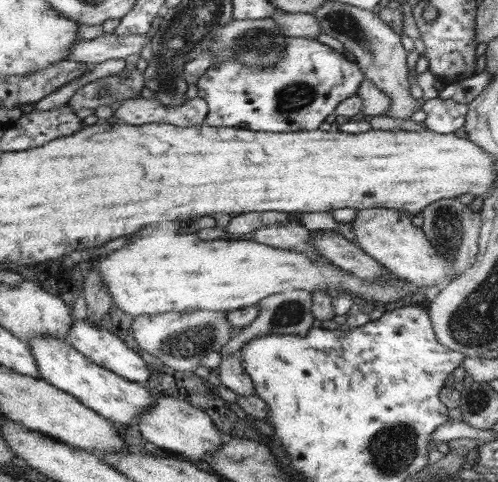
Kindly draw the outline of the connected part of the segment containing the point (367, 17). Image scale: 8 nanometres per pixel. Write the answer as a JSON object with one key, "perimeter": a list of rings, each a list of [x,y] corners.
{"perimeter":[[[326,2],[313,13],[313,16],[318,20],[323,33],[338,39],[354,55],[356,65],[362,70],[365,79],[374,82],[378,89],[390,95],[392,104],[386,115],[396,120],[411,119],[413,112],[418,110],[417,100],[410,94],[409,68],[406,61],[408,53],[402,46],[401,36],[374,12],[348,4]]]}

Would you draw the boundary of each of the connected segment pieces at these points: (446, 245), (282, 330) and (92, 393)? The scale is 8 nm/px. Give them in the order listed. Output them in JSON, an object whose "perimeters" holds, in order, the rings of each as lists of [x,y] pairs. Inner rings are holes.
{"perimeters":[[[[444,198],[436,200],[432,206],[426,207],[421,214],[424,222],[422,231],[430,240],[430,244],[437,248],[438,254],[441,254],[445,260],[448,260],[454,266],[454,275],[440,286],[446,287],[454,281],[460,273],[473,266],[479,251],[479,232],[482,226],[480,213],[472,210],[472,205],[462,204],[456,198]]],[[[294,290],[294,292],[288,292],[284,294],[272,294],[260,300],[257,304],[260,311],[258,316],[254,319],[252,324],[244,327],[238,335],[232,337],[220,350],[220,354],[232,354],[234,351],[240,351],[240,348],[250,342],[256,336],[264,336],[264,334],[282,334],[282,335],[305,335],[312,324],[314,324],[315,318],[312,316],[310,306],[312,305],[312,294],[305,292],[304,290]]],[[[36,335],[27,343],[38,366],[40,379],[71,394],[82,404],[111,422],[119,422],[120,425],[133,429],[138,415],[142,415],[142,411],[146,411],[154,403],[155,396],[148,388],[126,380],[119,374],[88,360],[64,339],[58,339],[52,335]]]]}

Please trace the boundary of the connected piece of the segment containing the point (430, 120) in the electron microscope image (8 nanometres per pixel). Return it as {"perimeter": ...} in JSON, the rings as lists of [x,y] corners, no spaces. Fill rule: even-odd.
{"perimeter":[[[435,97],[427,100],[421,110],[426,112],[424,128],[448,135],[464,126],[468,105],[452,99]]]}

